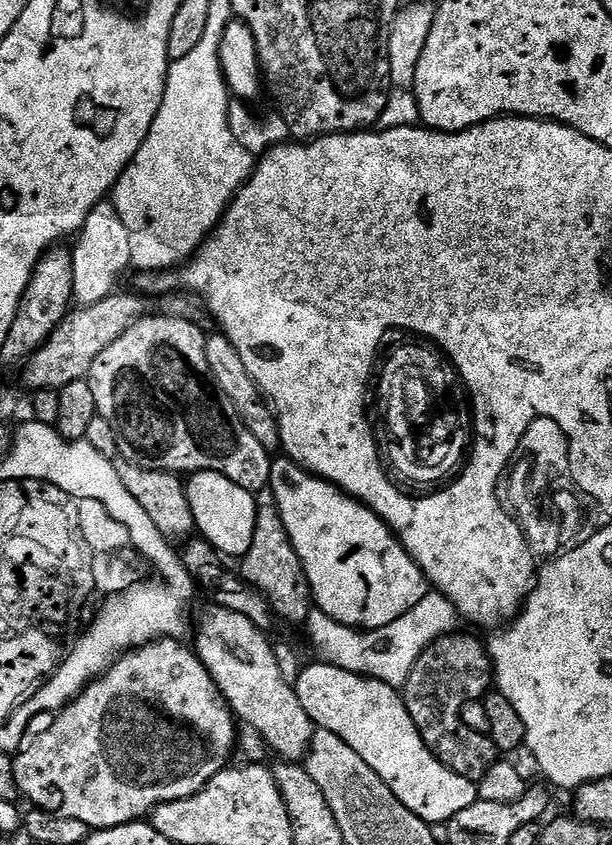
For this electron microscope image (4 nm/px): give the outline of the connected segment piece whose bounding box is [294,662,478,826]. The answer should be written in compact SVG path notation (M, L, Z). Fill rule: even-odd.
M315 662L301 667L295 690L302 707L317 729L332 731L354 750L394 790L394 798L406 806L406 810L422 818L430 826L447 825L454 814L462 814L466 806L475 804L477 781L454 774L422 742L418 726L404 705L404 697L397 689L380 680L359 676L342 670L333 664Z

